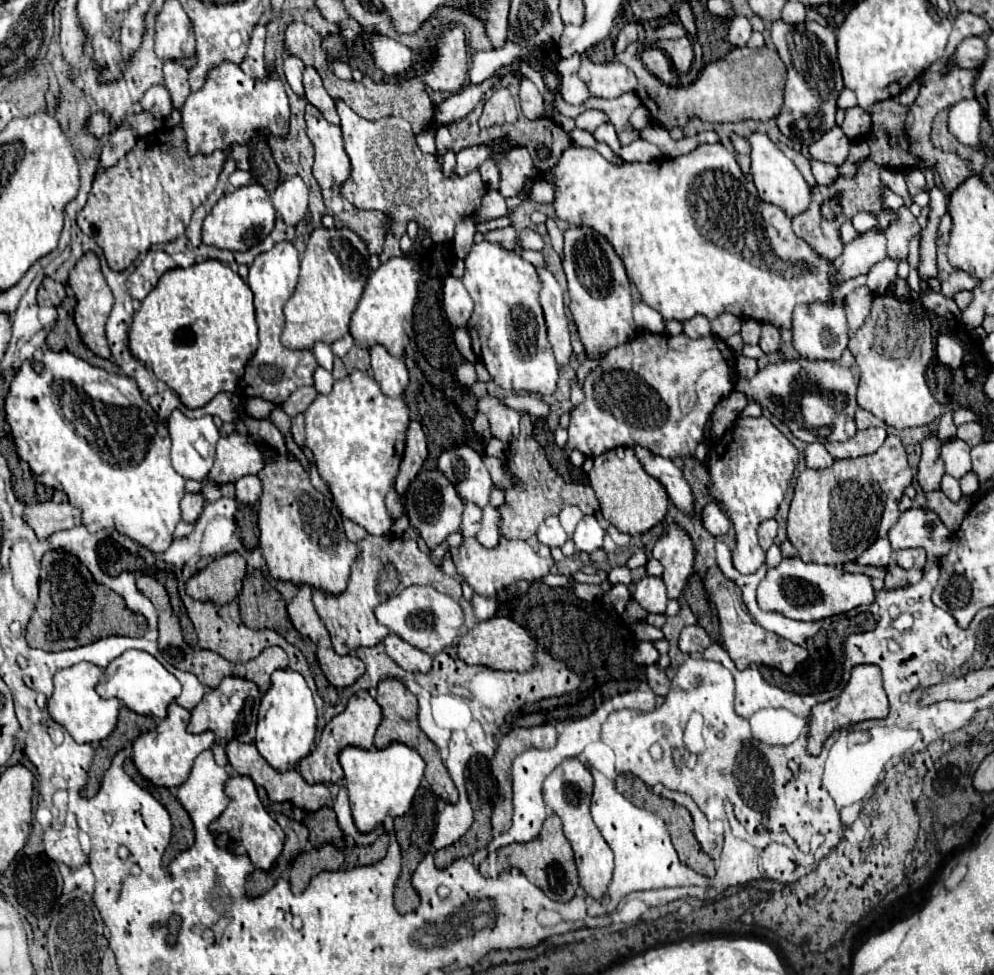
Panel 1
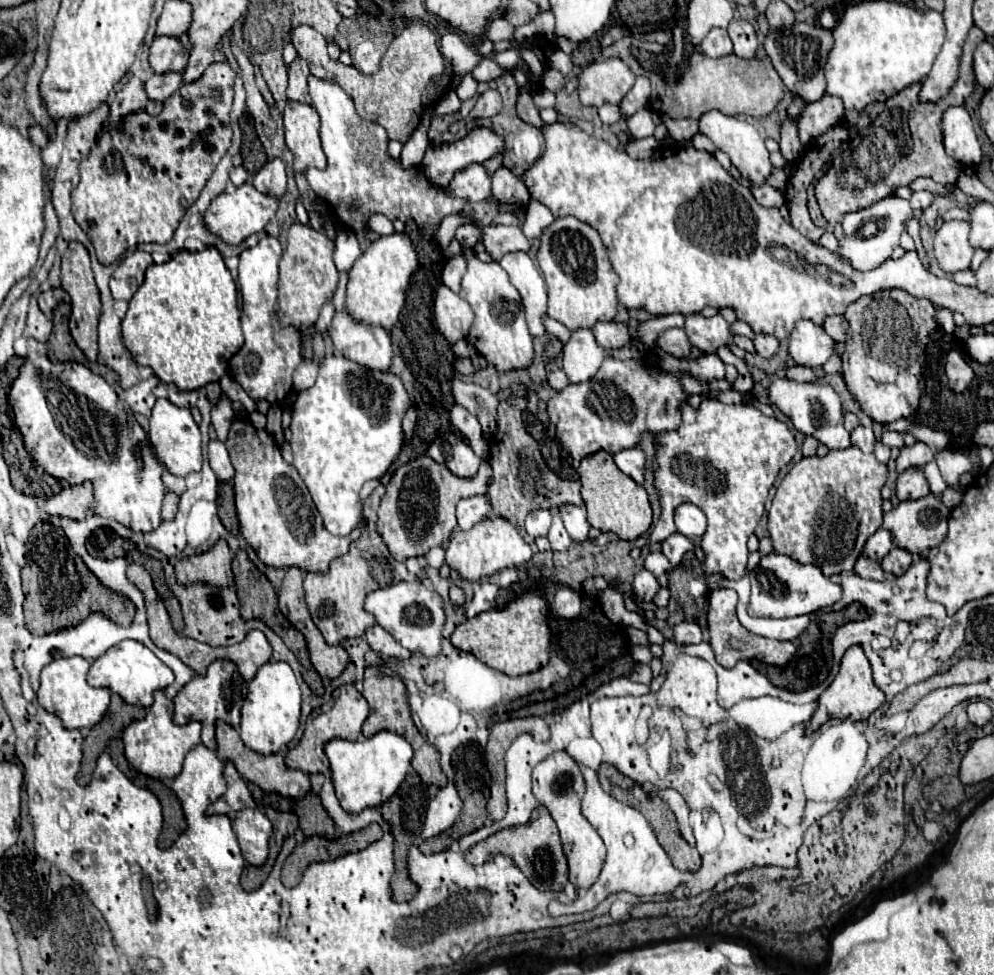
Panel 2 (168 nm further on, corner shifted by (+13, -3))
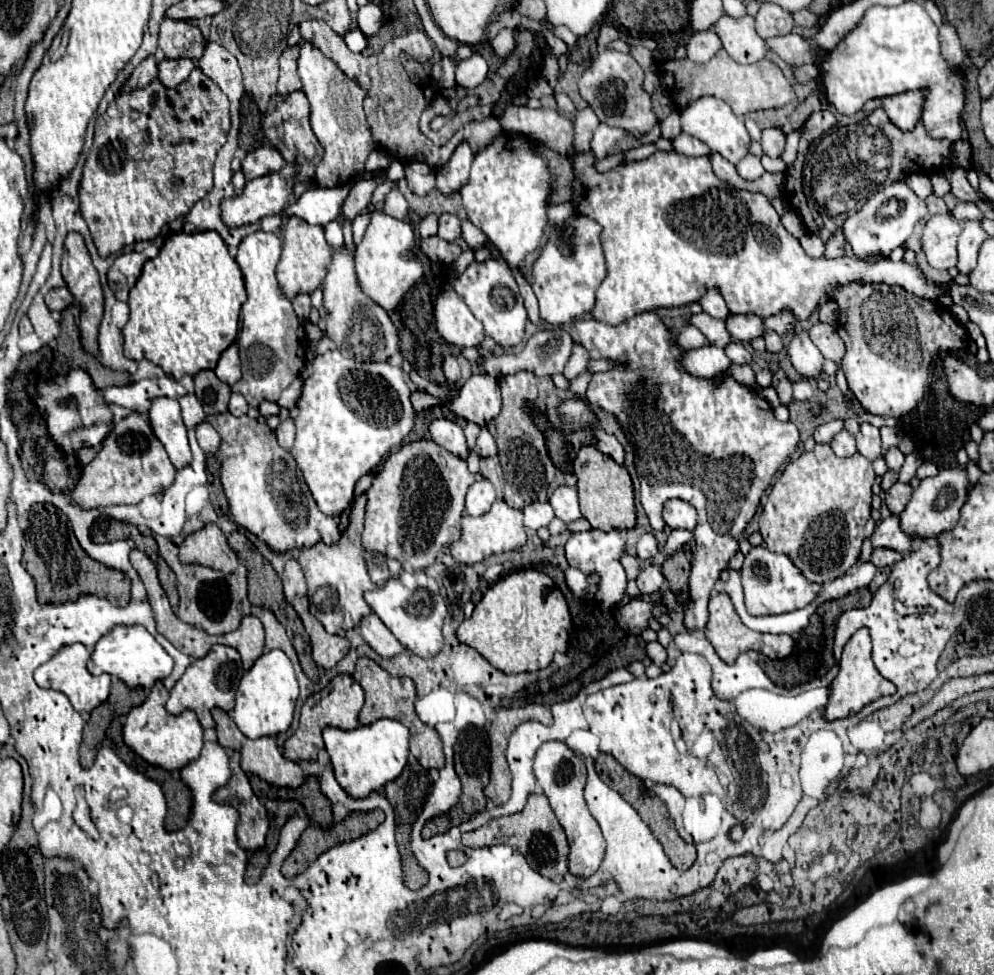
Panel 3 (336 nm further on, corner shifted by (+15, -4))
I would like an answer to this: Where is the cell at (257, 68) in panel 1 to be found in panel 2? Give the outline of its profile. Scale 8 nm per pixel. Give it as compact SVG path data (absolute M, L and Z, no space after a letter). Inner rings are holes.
M211 63L197 81L183 83L167 101L163 101L161 113L149 115L147 111L133 111L123 117L119 127L101 133L95 147L79 165L81 181L71 193L73 217L89 235L99 263L111 265L131 247L131 241L171 241L185 211L197 201L215 165L231 145L233 131L229 125L229 111L233 105L233 79L235 73L227 63Z

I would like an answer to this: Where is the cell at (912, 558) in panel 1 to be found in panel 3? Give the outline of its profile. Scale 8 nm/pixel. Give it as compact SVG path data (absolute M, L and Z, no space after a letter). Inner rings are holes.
M875 548L875 550L873 550L873 556L871 556L871 562L873 562L877 568L883 568L883 566L893 566L893 564L899 562L901 558L903 558L903 554L895 552L895 550Z

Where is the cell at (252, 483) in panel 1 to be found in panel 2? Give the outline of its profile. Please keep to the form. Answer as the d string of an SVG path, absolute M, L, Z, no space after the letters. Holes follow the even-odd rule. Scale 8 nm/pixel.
M217 439L209 441L209 465L215 471L217 479L221 479L221 481L233 479L235 469L233 469L233 465L229 461L229 453L227 453L225 445L221 441L217 441Z

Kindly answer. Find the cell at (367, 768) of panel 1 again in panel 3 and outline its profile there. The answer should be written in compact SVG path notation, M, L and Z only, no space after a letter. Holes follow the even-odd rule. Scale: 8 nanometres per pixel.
M383 718L355 730L339 730L329 726L323 730L323 742L331 756L333 772L339 786L351 798L367 798L371 792L379 792L387 782L397 780L407 766L409 730L397 720Z

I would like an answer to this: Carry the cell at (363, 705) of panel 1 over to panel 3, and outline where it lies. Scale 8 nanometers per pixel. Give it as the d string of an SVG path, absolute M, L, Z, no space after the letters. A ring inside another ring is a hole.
M347 674L335 676L329 684L329 692L325 694L325 698L321 698L315 706L303 706L297 732L285 742L285 748L283 748L285 758L289 758L293 762L317 760L319 750L323 750L321 730L325 726L335 726L335 728L341 728L341 730L355 730L359 726L357 716L359 716L361 706L363 706L363 688L359 686L359 682L355 682L355 678L347 676Z

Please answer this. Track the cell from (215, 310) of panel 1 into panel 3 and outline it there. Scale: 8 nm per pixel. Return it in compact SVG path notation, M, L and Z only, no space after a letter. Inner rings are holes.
M217 232L171 234L159 256L145 262L137 284L131 288L131 316L123 328L125 356L147 358L177 380L185 374L215 370L223 350L237 338L243 302L243 274Z

